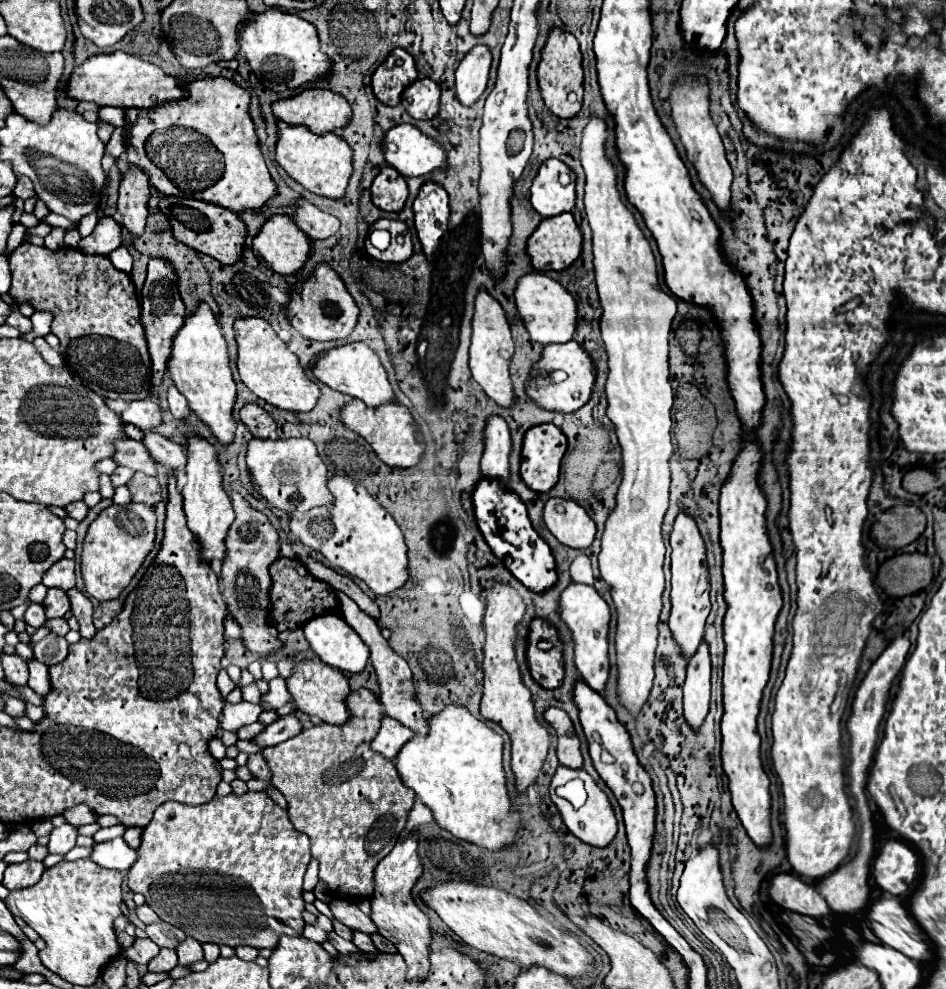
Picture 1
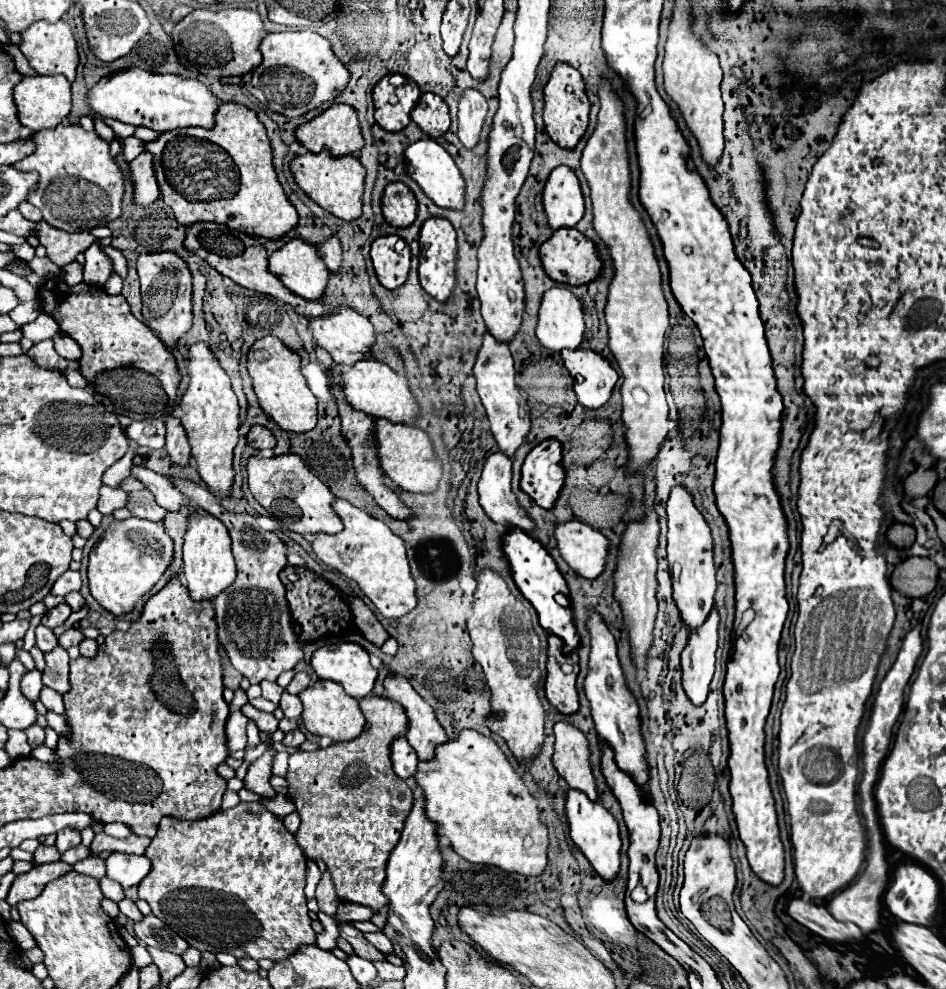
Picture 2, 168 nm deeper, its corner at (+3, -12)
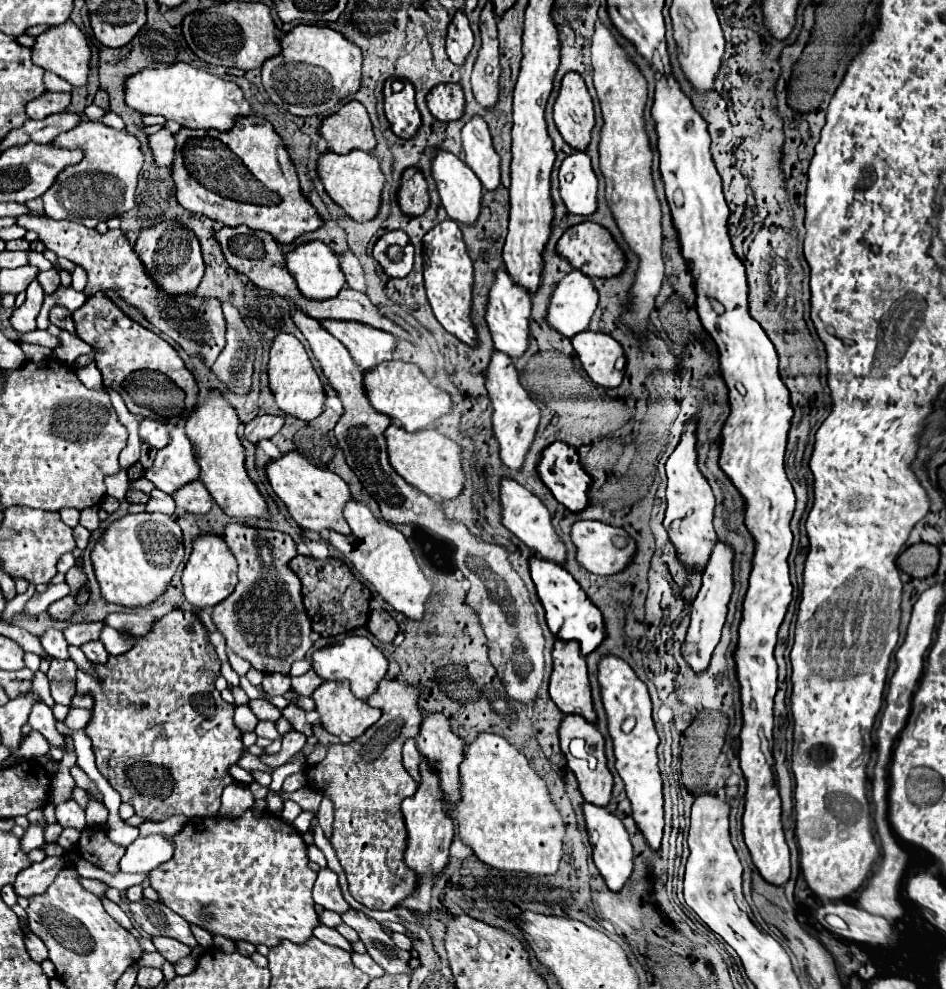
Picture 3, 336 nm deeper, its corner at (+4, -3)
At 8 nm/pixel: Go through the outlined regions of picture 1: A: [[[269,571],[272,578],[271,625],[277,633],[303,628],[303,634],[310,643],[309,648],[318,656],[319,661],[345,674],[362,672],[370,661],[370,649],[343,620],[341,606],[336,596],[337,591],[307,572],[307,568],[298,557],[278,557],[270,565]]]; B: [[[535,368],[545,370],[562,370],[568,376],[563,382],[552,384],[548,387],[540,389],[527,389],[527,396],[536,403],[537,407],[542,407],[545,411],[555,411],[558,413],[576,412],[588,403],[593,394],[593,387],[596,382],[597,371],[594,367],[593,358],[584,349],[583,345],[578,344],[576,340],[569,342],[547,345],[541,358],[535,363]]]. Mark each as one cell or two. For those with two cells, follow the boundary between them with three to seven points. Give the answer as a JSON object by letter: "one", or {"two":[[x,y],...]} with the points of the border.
{"A":{"two":[[342,617],[334,613],[316,615],[301,627]]},"B":"one"}

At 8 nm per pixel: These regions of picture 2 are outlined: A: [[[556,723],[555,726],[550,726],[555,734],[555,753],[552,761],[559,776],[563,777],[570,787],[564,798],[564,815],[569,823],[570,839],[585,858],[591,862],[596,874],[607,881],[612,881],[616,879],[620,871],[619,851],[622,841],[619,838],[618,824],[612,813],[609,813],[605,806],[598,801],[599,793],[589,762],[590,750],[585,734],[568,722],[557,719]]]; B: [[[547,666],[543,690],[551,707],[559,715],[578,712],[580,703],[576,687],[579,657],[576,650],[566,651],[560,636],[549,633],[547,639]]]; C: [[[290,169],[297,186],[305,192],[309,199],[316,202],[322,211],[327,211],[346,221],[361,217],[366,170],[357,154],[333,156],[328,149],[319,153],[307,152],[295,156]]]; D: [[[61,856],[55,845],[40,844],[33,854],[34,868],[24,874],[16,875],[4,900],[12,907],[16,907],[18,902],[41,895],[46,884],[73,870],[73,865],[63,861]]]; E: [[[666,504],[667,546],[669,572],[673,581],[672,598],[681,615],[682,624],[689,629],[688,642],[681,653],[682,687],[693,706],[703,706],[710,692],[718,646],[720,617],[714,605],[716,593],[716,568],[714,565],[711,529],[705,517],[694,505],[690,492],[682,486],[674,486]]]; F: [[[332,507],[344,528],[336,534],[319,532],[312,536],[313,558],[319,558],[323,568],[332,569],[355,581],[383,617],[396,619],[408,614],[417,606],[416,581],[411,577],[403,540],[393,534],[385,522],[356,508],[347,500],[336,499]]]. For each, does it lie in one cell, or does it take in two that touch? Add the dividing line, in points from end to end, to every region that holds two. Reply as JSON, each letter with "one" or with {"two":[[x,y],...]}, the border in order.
{"A":{"two":[[570,788],[578,789],[591,799],[597,801]]},"B":"one","C":"one","D":{"two":[[61,859],[47,862],[34,866]]},"E":{"two":[[714,605],[704,622],[690,632]]},"F":"one"}

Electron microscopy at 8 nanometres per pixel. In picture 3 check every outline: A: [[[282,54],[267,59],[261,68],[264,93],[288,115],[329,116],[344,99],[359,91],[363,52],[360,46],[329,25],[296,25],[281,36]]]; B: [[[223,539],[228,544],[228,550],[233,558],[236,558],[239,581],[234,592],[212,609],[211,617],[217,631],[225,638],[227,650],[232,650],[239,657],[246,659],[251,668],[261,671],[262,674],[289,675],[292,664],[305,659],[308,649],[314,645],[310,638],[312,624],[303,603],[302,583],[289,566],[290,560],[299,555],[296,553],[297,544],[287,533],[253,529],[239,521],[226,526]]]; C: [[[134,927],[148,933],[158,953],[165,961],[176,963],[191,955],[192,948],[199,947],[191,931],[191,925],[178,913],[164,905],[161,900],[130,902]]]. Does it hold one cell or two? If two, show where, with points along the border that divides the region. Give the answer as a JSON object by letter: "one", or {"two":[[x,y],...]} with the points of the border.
{"A":"one","B":"one","C":{"two":[[152,938],[155,935],[173,937],[191,948]]}}

